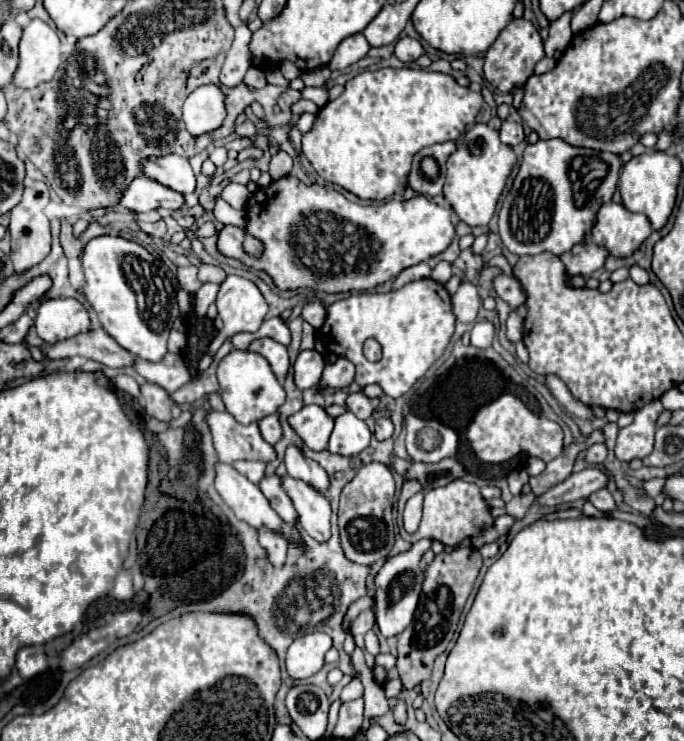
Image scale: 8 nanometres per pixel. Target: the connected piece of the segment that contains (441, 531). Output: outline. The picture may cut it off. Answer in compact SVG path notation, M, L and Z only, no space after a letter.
M410 478L410 480L404 480L404 486L402 486L402 492L398 498L397 508L397 526L399 533L406 542L416 542L420 538L430 538L430 540L438 540L442 542L444 546L458 546L464 538L474 538L478 536L482 530L490 528L494 524L494 516L492 516L492 508L488 506L488 502L482 498L480 494L480 488L474 484L474 482L466 482L466 480L452 480L450 484L446 486L440 486L440 488L432 488L424 494L424 514L422 514L422 522L420 522L420 528L414 532L414 534L408 534L404 532L402 528L402 512L404 512L404 504L410 496L422 492L422 486L418 480Z

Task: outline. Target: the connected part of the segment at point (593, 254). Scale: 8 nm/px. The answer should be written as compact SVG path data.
M582 242L582 244L576 244L570 252L564 252L560 258L566 264L566 270L570 276L574 274L590 276L592 272L604 266L608 256L610 252L604 246L598 246L594 242Z

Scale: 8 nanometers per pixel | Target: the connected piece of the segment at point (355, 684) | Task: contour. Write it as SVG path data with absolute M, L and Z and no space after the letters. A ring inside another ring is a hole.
M354 674L354 676L352 676L352 680L350 680L350 684L342 690L340 700L342 700L342 702L346 702L346 700L354 700L354 698L360 698L362 694L364 694L364 688L362 688L360 676L358 676L358 674Z

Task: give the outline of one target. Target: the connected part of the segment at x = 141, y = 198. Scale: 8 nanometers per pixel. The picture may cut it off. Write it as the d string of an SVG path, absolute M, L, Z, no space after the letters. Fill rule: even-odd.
M138 176L130 182L130 186L124 186L120 190L120 200L118 200L118 204L122 208L128 208L138 214L150 212L154 208L178 210L182 206L182 202L184 202L182 194L178 194L146 176Z

